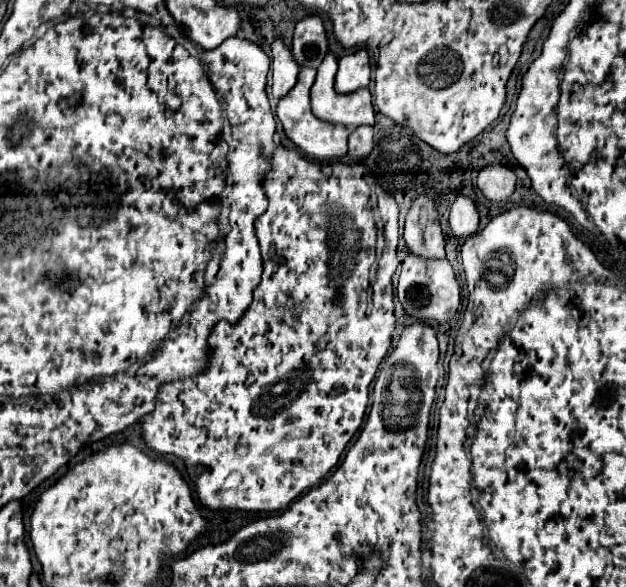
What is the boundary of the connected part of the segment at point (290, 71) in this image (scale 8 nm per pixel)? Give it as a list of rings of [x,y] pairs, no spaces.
[[[280,38],[272,42],[272,96],[284,98],[298,80],[298,64]]]

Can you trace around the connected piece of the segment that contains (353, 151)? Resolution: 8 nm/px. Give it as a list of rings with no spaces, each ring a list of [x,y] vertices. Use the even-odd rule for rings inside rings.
[[[360,126],[352,130],[348,138],[348,156],[352,160],[364,160],[372,152],[372,126]]]

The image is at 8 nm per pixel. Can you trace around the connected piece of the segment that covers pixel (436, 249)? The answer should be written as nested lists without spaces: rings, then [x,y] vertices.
[[[420,196],[414,200],[406,224],[404,224],[404,240],[412,254],[424,260],[444,260],[444,234],[438,222],[438,212],[434,208],[432,198]]]

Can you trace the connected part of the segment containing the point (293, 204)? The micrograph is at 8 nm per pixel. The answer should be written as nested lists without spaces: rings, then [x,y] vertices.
[[[284,146],[276,148],[272,160],[274,160],[274,170],[264,178],[264,190],[270,200],[270,206],[256,220],[256,236],[260,240],[264,272],[262,272],[262,282],[254,290],[254,302],[248,306],[248,312],[240,318],[240,322],[228,324],[222,320],[214,326],[208,338],[214,358],[206,368],[206,372],[198,374],[196,378],[164,384],[160,388],[154,412],[146,414],[142,422],[142,438],[146,440],[148,448],[160,454],[176,454],[188,464],[188,468],[196,470],[196,490],[200,502],[212,510],[252,510],[252,512],[284,510],[302,492],[316,486],[338,464],[338,458],[344,452],[346,444],[360,428],[368,406],[370,384],[378,372],[380,362],[384,360],[384,356],[392,346],[392,332],[396,326],[392,276],[398,266],[398,258],[396,258],[398,206],[394,204],[394,200],[376,184],[376,180],[372,178],[370,170],[364,164],[354,164],[354,166],[346,166],[342,162],[322,164],[322,162],[308,160],[300,152],[288,150]]]

